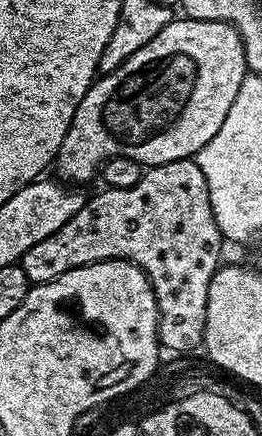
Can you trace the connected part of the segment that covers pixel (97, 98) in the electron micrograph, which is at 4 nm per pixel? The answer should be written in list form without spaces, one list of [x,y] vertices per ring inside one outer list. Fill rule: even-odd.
[[[174,19],[159,31],[154,41],[147,43],[147,47],[139,47],[114,73],[94,80],[87,95],[83,95],[57,152],[56,176],[65,183],[89,181],[113,157],[135,159],[142,167],[192,158],[223,127],[223,119],[227,119],[227,111],[231,111],[231,103],[239,95],[239,83],[243,83],[246,72],[245,42],[234,25],[226,21]]]

